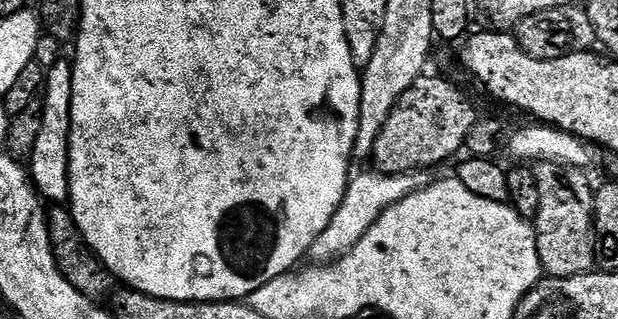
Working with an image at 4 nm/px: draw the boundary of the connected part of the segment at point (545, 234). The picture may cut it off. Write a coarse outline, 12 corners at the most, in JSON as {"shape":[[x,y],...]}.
{"shape":[[538,162],[541,271],[594,266],[594,186],[578,166]]}

